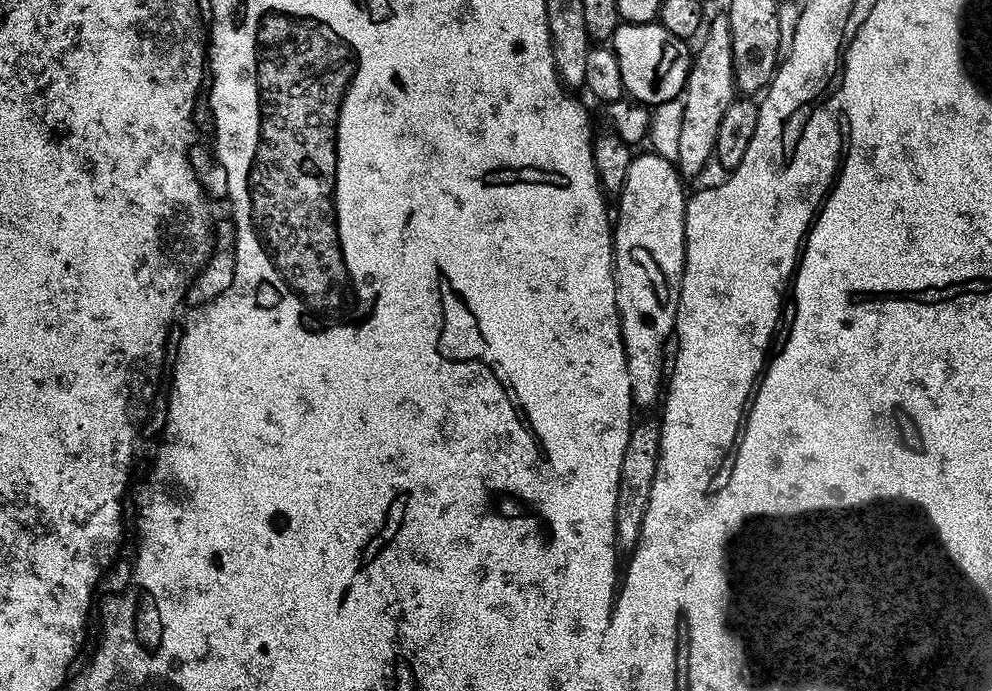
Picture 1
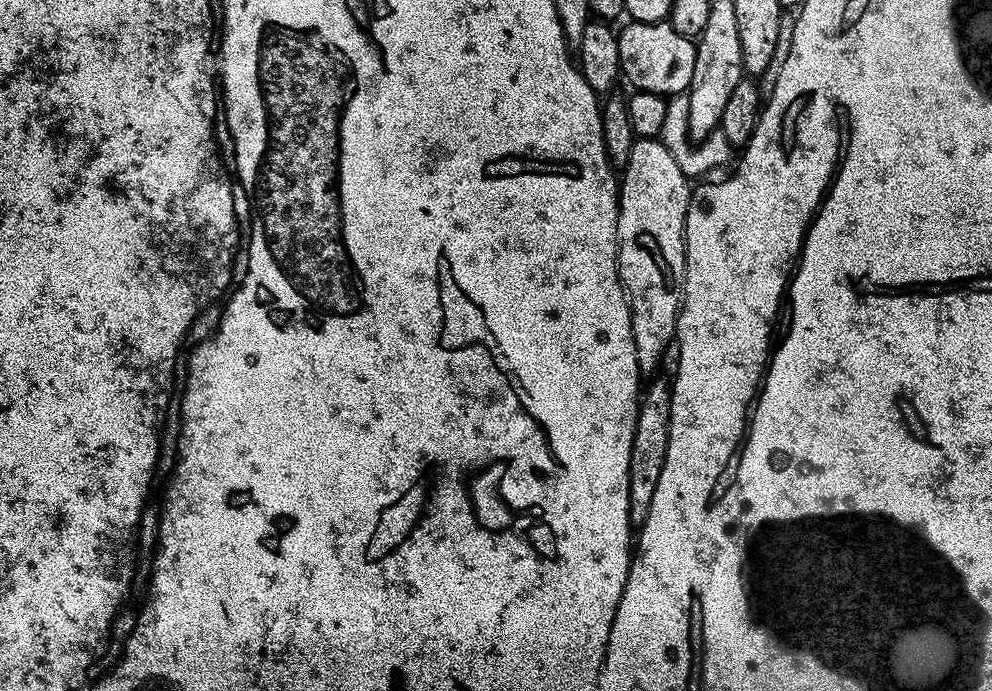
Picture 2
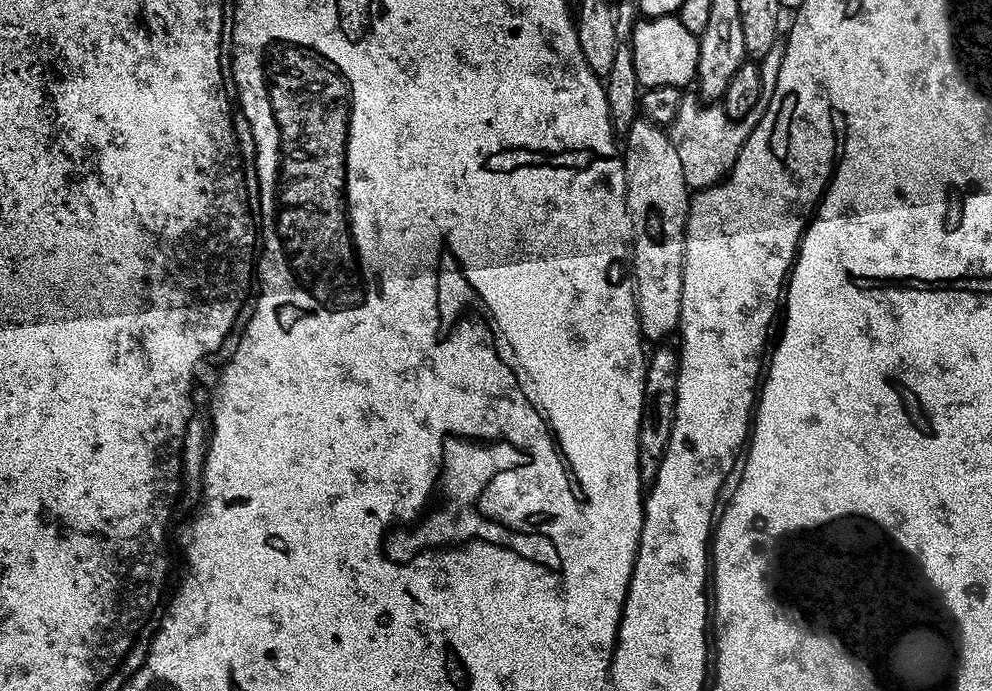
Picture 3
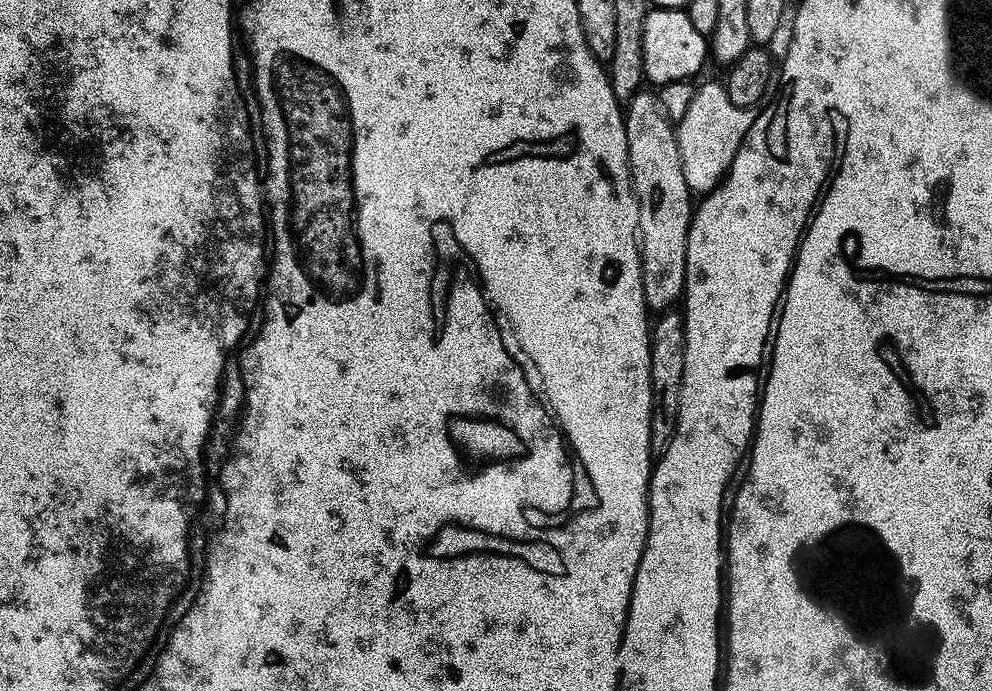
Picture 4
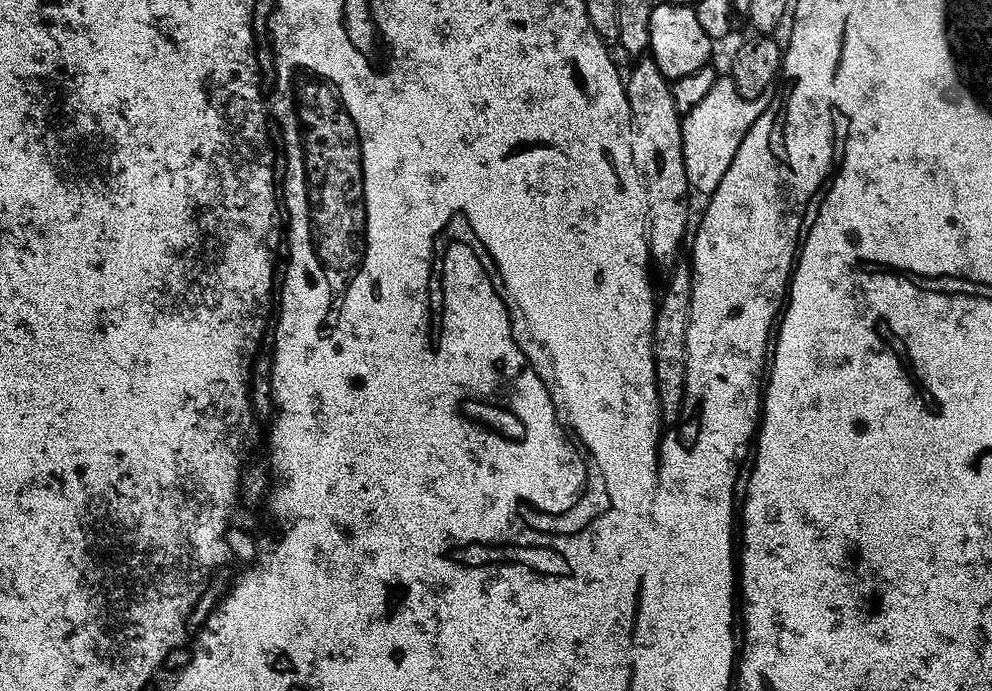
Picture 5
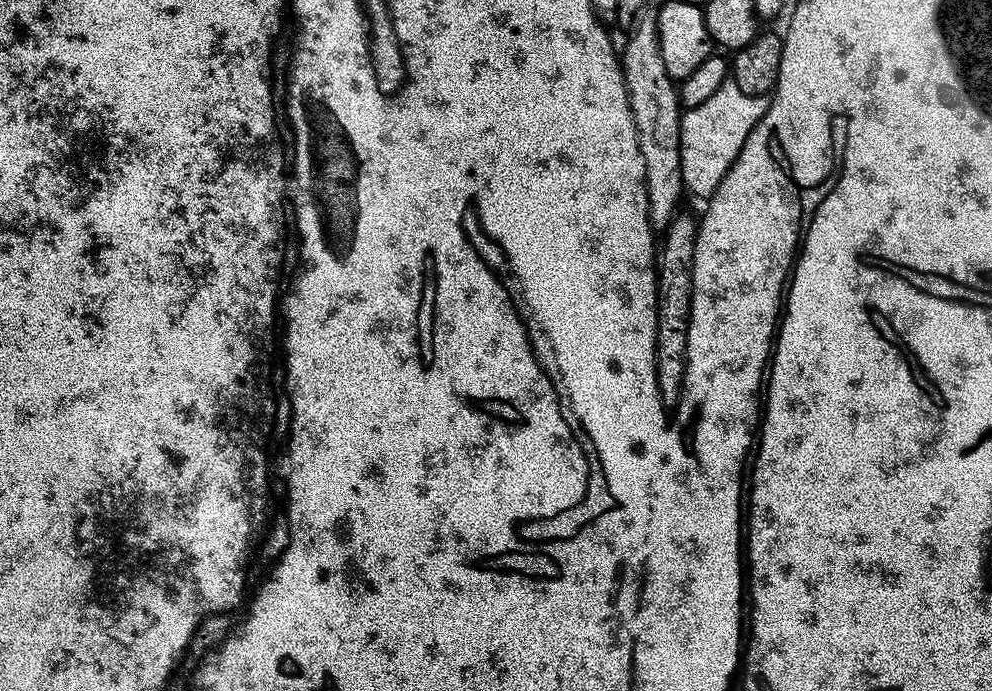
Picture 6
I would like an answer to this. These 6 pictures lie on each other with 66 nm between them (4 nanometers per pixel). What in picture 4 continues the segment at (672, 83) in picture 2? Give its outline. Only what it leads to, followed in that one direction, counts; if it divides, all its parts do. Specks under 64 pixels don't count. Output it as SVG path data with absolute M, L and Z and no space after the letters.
M652 8L648 11L642 34L642 62L644 78L649 85L691 81L692 75L703 66L704 59L707 61L709 56L709 41L698 34L698 30L694 30L687 11L679 8Z

